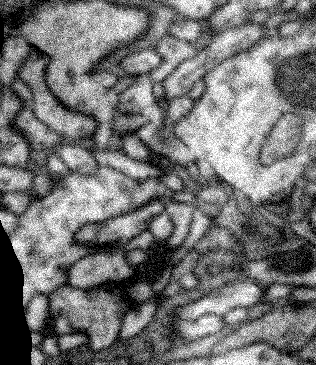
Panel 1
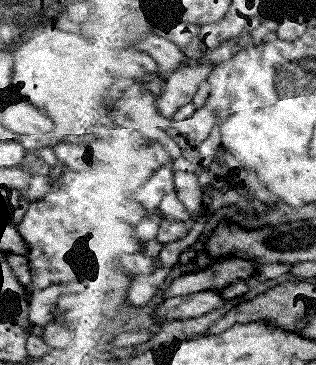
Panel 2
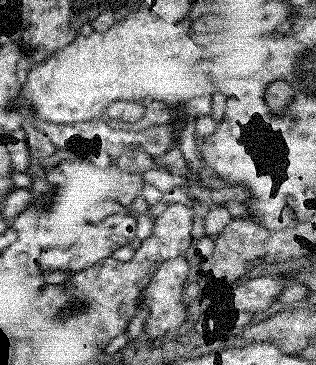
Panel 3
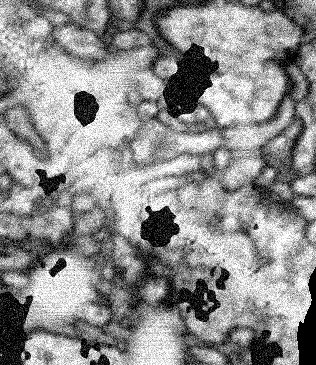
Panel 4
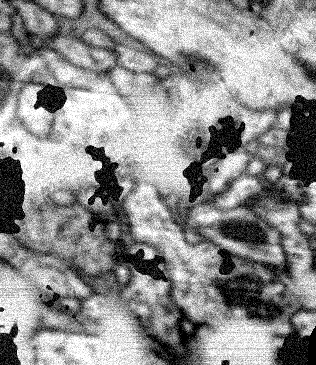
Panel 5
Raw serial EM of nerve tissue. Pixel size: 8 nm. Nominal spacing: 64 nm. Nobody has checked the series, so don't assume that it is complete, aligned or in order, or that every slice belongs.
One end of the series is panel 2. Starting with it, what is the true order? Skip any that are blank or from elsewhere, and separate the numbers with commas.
2, 1, 4, 3, 5

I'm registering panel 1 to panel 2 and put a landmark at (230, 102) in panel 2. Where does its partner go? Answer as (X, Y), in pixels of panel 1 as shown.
(231, 100)

